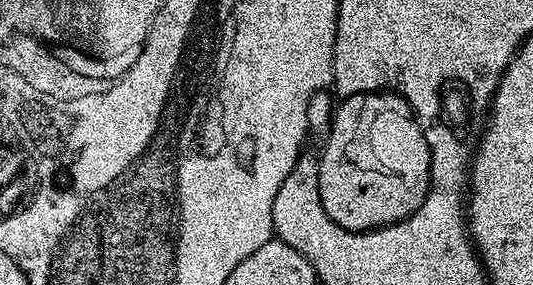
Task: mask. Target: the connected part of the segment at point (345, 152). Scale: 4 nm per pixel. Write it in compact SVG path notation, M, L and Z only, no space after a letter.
M383 90L344 97L334 116L327 144L319 154L319 196L327 216L349 232L368 232L413 216L429 192L430 147L408 102Z

